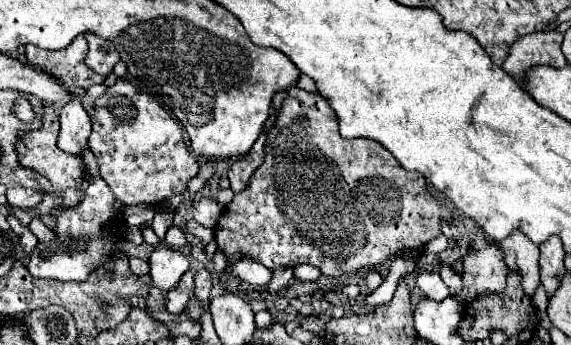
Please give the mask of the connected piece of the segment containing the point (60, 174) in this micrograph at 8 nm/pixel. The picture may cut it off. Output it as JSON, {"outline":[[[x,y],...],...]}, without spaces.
{"outline":[[[45,107],[43,113],[43,127],[39,131],[29,131],[21,137],[21,141],[17,143],[17,155],[19,155],[19,163],[23,163],[23,167],[35,169],[37,173],[45,175],[51,185],[53,185],[53,195],[45,195],[41,205],[33,209],[35,215],[51,215],[51,211],[67,211],[69,207],[63,207],[63,191],[67,189],[81,189],[81,183],[85,179],[85,163],[81,157],[73,157],[71,153],[65,153],[57,147],[57,137],[59,137],[59,119],[57,113],[51,107]]]}

